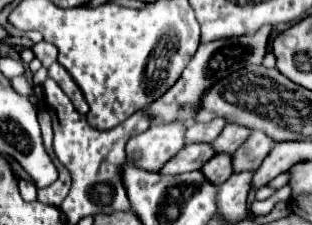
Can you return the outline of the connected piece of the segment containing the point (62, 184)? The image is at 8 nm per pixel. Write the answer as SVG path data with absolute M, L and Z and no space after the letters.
M55 164L59 170L59 178L49 186L39 190L39 202L49 204L49 206L61 206L61 202L65 200L69 188L71 188L71 180L69 180L69 172L65 172L65 168L61 168L61 164Z

